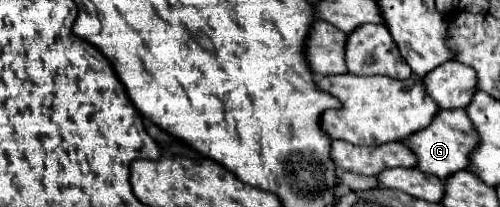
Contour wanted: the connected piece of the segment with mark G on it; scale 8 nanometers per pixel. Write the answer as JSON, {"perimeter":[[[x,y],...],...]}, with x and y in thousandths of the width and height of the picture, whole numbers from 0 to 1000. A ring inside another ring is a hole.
{"perimeter":[[[882,527],[850,633],[814,662],[806,691],[814,691],[814,710],[834,749],[838,768],[834,816],[858,845],[874,845],[878,865],[894,865],[914,826],[938,816],[942,787],[938,739],[942,710],[950,710],[950,614],[942,614],[942,575],[934,575],[926,527],[906,527],[906,536]]]}

